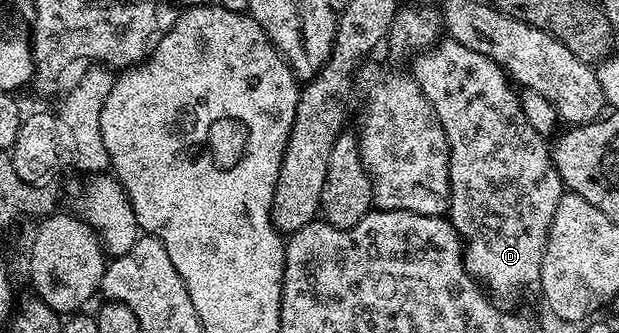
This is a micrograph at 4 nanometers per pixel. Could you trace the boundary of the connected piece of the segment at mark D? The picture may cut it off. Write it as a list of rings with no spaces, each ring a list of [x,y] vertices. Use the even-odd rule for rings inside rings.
[[[445,39],[414,61],[417,62],[411,76],[433,104],[449,144],[447,220],[462,239],[465,269],[490,297],[498,302],[509,301],[516,293],[541,284],[545,244],[551,231],[551,219],[555,219],[555,207],[559,207],[563,192],[561,176],[553,165],[550,142],[527,123],[514,82],[505,70],[487,59],[487,55],[479,55],[479,51],[463,47],[463,43]]]

